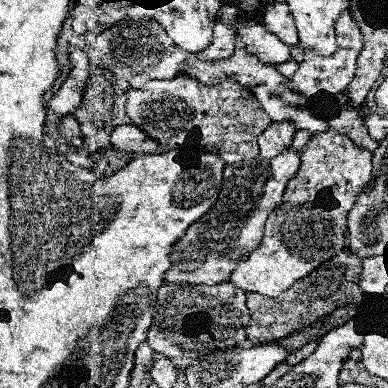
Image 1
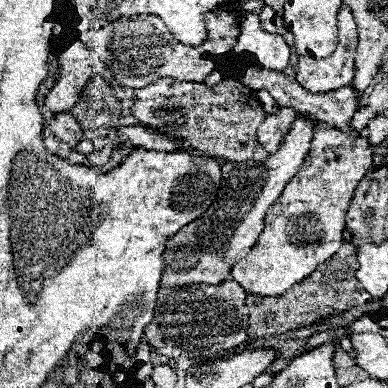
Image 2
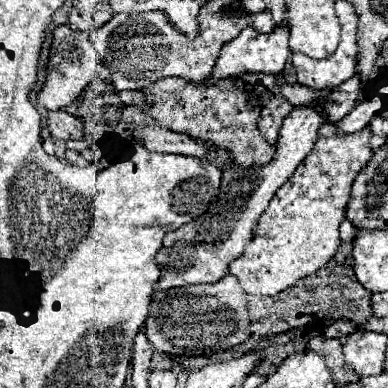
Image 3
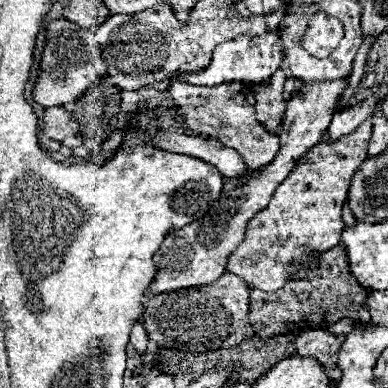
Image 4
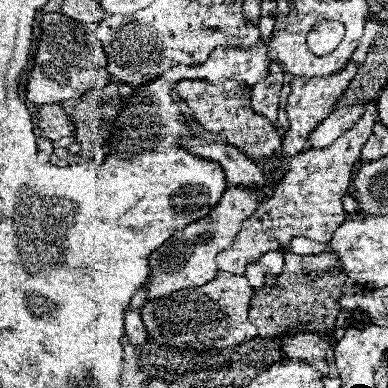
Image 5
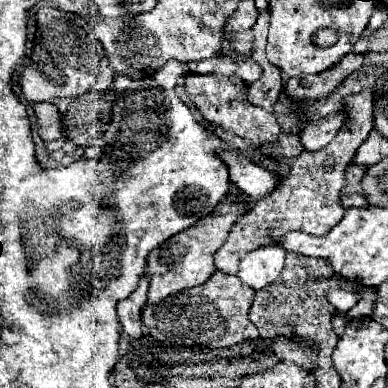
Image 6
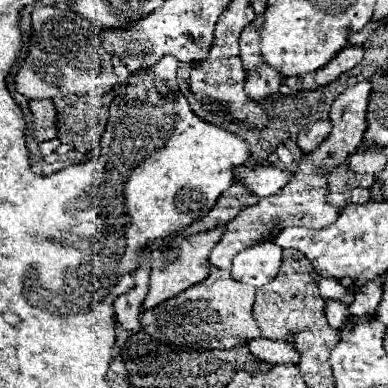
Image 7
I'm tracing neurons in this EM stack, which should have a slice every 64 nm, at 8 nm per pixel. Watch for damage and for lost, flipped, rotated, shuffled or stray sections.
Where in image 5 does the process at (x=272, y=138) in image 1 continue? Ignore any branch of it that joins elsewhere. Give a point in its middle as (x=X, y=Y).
(x=265, y=96)

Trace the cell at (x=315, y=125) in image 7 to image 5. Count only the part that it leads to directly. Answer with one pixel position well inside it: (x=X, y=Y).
(x=340, y=121)

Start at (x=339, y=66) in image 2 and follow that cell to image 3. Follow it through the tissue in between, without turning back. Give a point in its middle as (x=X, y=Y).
(x=322, y=75)

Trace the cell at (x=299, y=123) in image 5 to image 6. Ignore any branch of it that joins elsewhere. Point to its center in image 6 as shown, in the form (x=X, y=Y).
(x=312, y=86)

